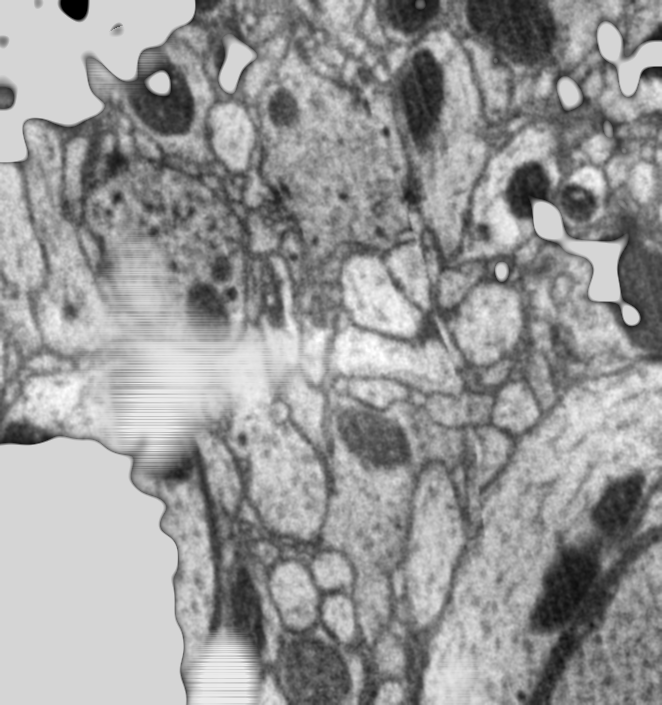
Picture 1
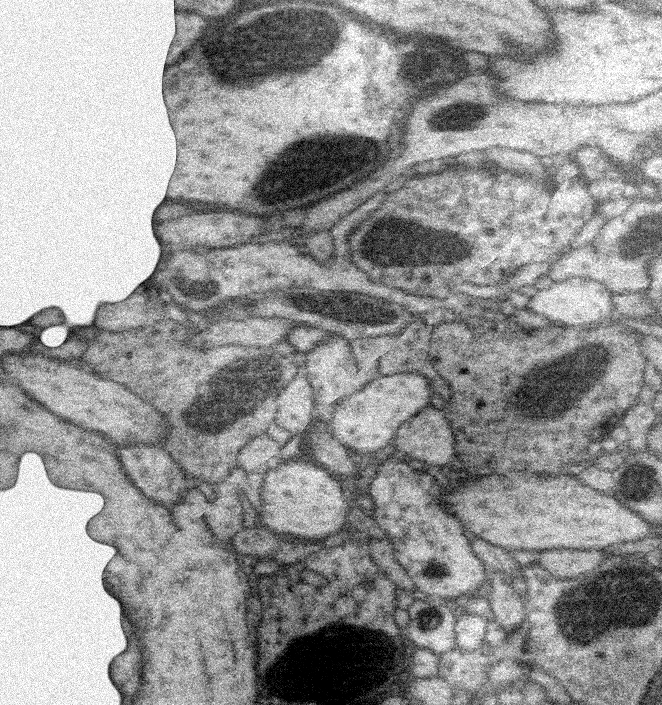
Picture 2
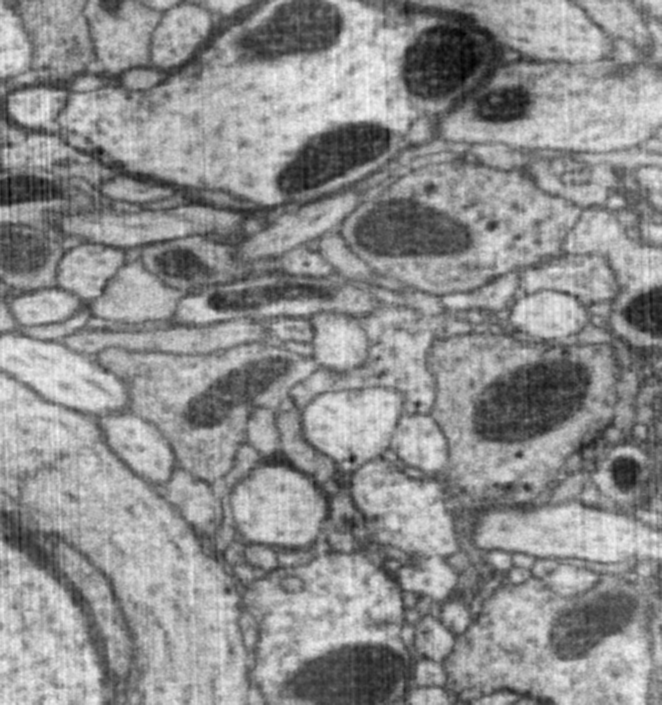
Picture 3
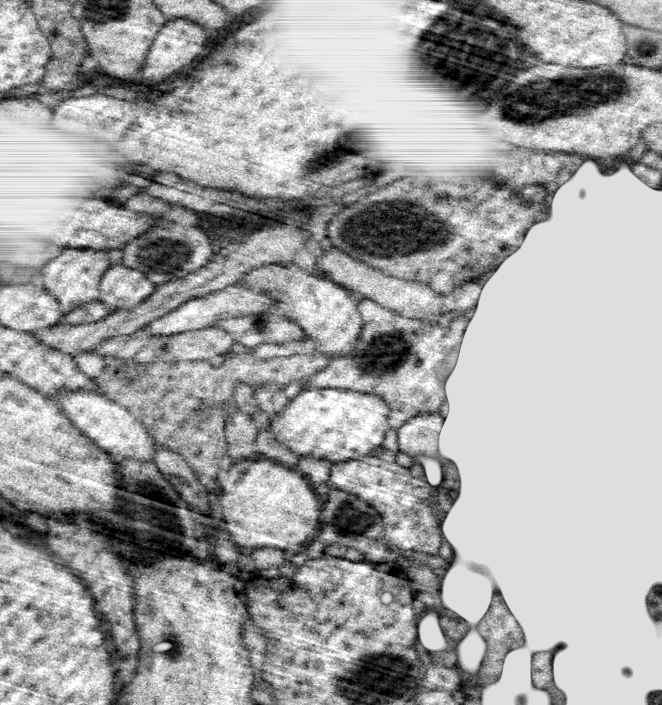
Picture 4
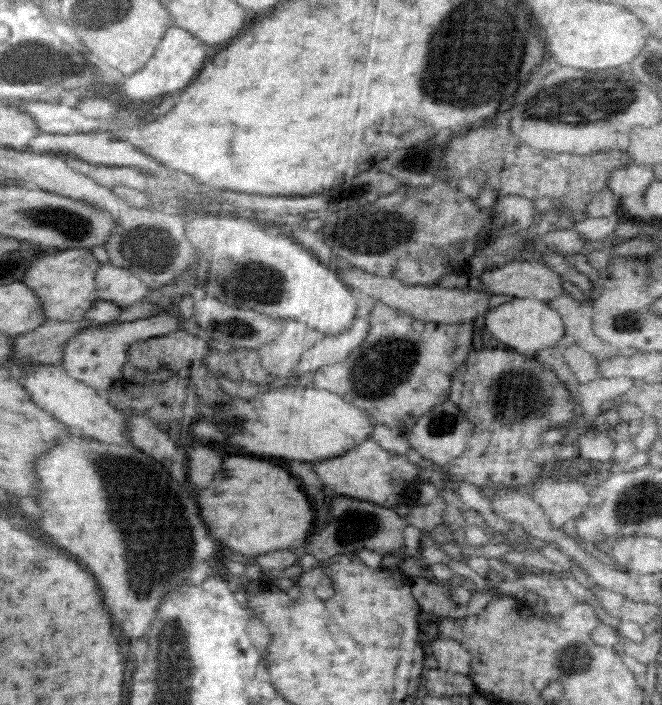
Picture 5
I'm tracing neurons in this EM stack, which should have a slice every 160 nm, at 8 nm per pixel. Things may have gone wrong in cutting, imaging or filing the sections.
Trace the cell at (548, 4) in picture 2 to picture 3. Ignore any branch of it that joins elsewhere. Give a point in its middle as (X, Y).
(616, 16)

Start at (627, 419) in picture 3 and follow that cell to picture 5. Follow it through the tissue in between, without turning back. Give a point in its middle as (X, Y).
(578, 315)

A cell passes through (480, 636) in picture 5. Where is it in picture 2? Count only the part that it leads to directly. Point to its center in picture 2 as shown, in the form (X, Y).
(605, 636)

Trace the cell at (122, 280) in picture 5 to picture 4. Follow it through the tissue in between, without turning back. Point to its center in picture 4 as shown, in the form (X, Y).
(122, 288)

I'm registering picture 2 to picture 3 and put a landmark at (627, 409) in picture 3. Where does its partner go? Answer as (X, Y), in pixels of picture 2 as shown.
(637, 401)

